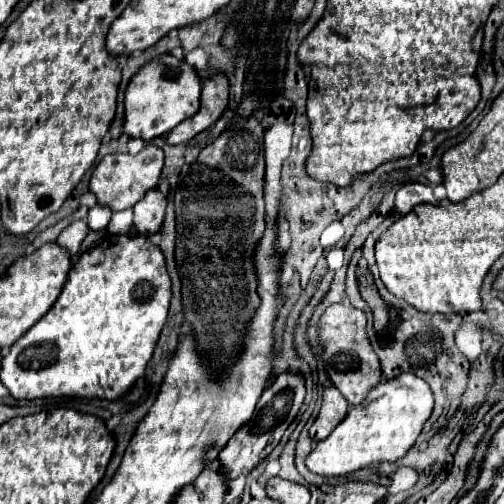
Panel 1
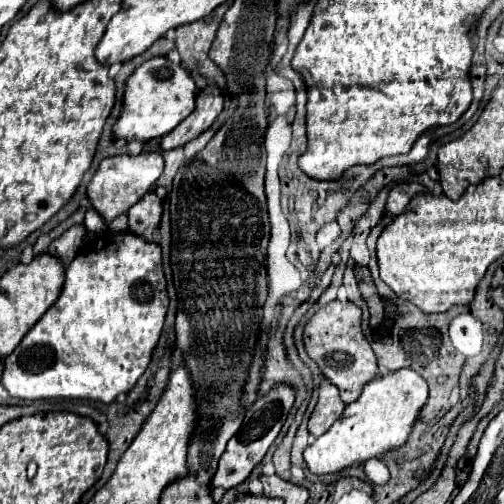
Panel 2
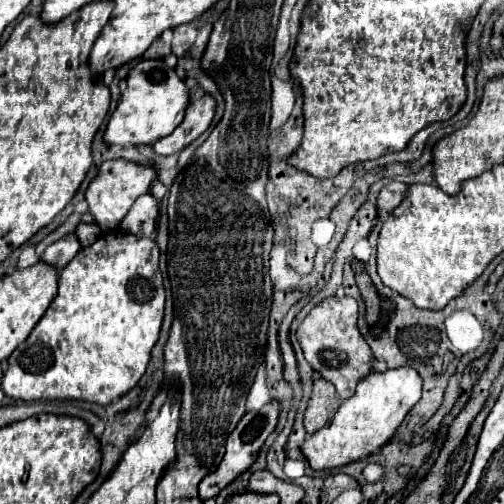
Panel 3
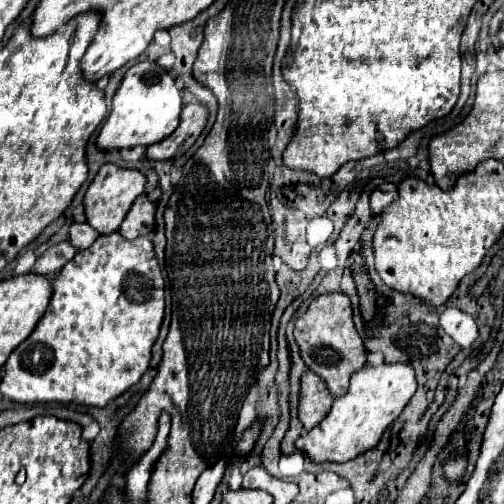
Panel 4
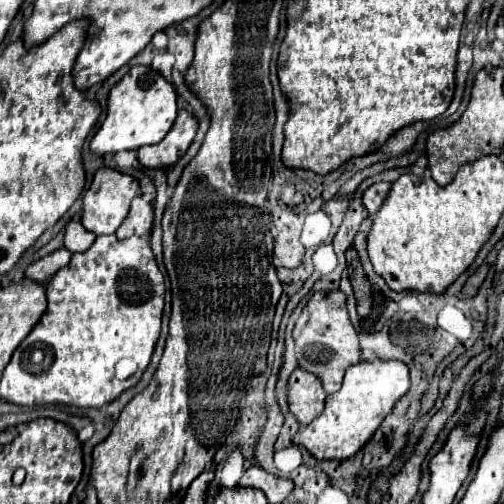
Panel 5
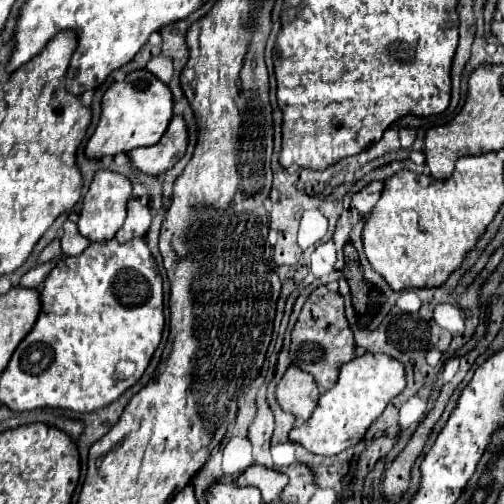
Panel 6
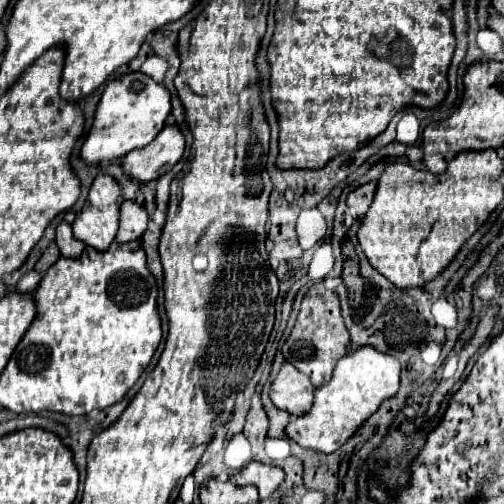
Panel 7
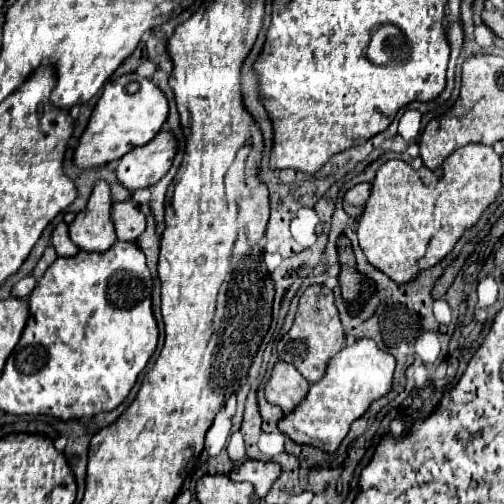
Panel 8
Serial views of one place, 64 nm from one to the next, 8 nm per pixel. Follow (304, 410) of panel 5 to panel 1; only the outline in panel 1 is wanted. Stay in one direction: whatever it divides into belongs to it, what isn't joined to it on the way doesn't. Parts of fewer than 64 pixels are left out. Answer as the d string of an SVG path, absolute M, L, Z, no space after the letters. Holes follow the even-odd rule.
M326 388L320 414L310 428L312 440L320 442L324 440L324 436L330 436L332 428L336 428L336 424L340 424L340 420L344 420L344 416L348 414L348 408L348 400L344 400L344 396L336 388Z

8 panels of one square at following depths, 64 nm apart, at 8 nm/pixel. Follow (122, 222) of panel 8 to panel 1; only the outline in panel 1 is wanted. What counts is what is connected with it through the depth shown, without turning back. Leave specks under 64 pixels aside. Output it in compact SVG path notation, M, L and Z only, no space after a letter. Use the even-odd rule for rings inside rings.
M148 190L146 196L140 200L140 204L134 206L134 226L140 234L150 236L154 234L162 222L164 222L164 212L166 212L166 196L162 192Z

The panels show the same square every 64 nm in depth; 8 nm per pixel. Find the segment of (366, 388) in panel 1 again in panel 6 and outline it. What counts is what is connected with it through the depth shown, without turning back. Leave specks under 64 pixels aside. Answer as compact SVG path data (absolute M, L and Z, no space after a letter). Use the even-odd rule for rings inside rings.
M320 286L312 292L312 296L306 300L302 314L292 330L292 344L290 344L290 358L292 364L306 370L314 376L316 384L322 390L332 388L336 384L340 366L354 358L356 342L354 332L348 326L348 320L344 316L344 298L340 292L330 292L326 286Z

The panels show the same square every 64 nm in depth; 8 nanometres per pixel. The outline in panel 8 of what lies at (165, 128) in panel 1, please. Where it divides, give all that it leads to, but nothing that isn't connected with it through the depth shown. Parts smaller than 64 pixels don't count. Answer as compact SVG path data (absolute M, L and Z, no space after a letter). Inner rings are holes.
M124 74L110 80L92 112L86 132L82 134L78 148L74 152L74 164L80 168L92 168L120 160L136 146L148 144L162 128L168 118L168 100L164 92L148 78L140 74Z

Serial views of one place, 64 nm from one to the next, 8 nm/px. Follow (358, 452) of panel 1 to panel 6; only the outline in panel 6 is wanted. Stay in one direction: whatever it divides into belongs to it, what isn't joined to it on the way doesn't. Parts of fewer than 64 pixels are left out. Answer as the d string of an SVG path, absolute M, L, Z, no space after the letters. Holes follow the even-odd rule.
M364 354L356 356L340 368L336 386L324 392L318 400L318 408L312 418L302 422L290 432L290 442L302 444L308 452L320 456L336 456L356 446L372 422L386 410L388 402L406 388L404 364L386 354Z

